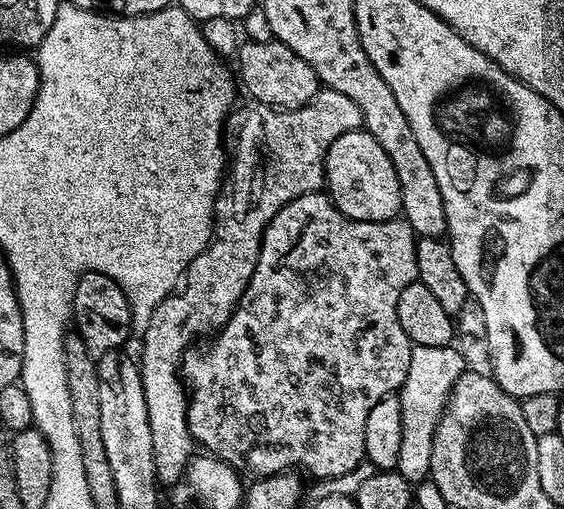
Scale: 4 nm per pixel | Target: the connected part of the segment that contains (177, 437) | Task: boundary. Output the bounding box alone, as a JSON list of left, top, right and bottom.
[137,87,364,486]

